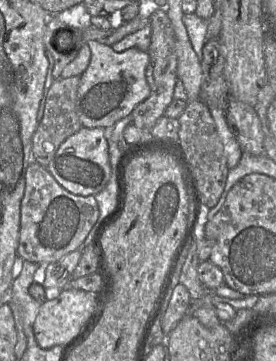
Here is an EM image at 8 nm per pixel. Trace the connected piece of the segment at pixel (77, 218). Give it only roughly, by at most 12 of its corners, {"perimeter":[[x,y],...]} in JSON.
{"perimeter":[[32,161],[17,256],[50,264],[82,249],[99,217]]}

